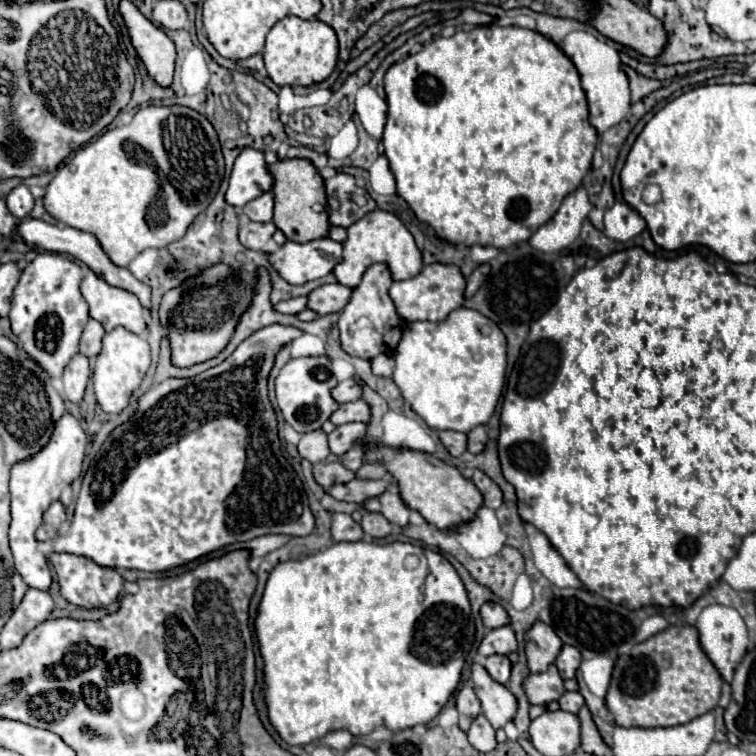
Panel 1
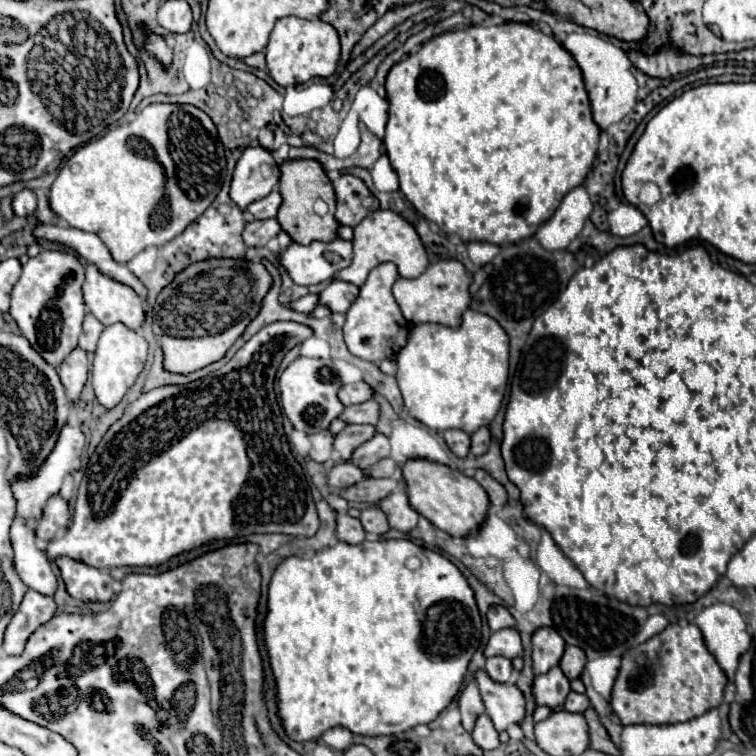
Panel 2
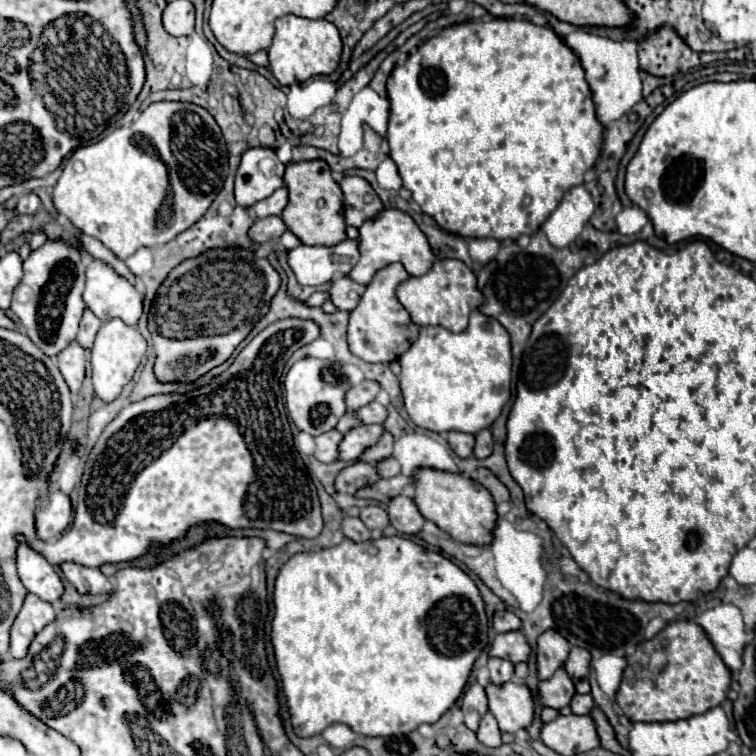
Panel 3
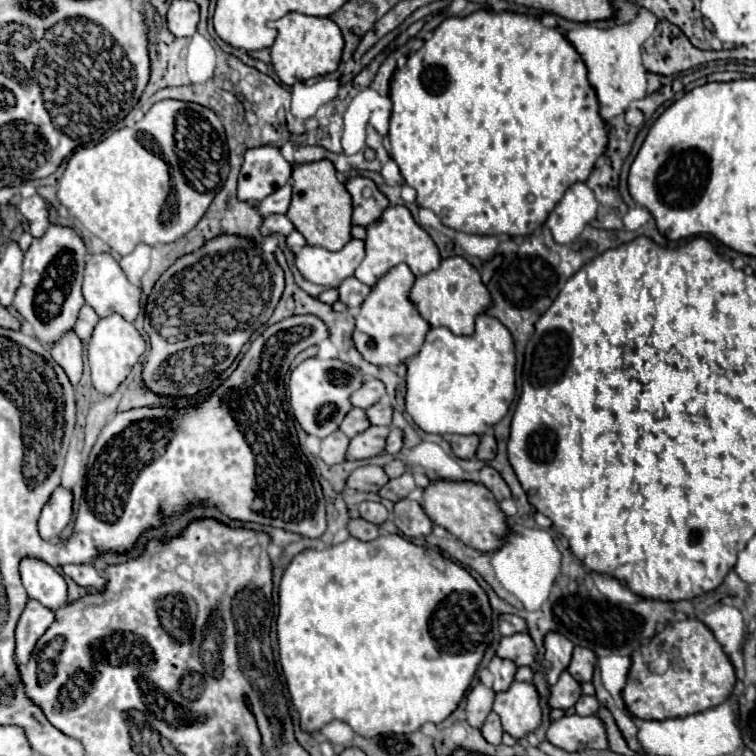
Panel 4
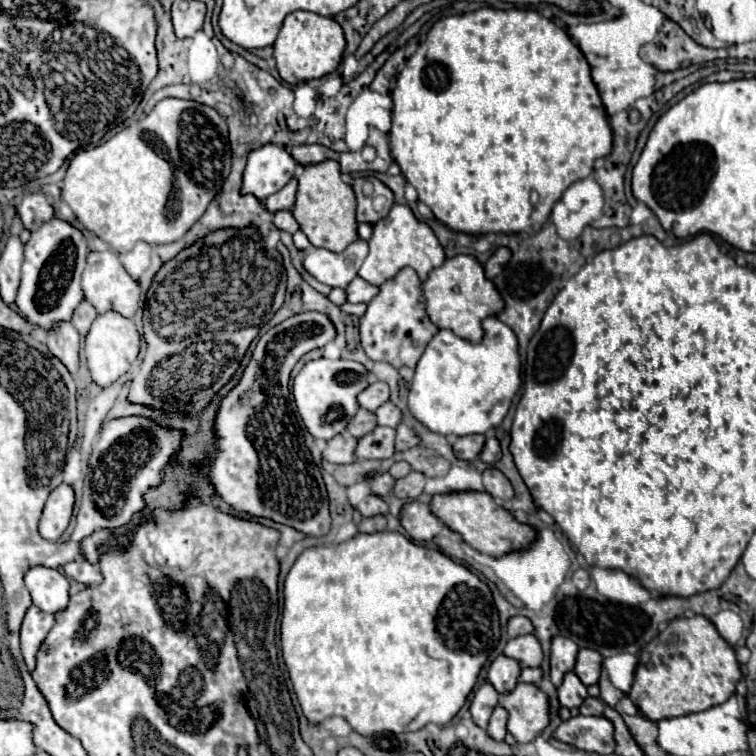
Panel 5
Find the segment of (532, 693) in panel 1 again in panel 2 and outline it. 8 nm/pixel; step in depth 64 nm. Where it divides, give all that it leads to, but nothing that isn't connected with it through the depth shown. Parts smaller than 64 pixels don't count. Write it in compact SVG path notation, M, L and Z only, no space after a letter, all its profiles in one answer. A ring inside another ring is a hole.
M558 666L544 676L536 676L534 680L534 698L538 706L540 704L546 704L550 708L562 706L568 694L570 694L570 680Z

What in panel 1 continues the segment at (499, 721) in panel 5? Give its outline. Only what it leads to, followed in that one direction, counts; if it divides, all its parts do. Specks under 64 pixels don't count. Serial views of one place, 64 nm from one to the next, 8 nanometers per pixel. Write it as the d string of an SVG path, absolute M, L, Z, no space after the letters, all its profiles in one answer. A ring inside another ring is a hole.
M482 714L476 720L472 720L472 726L468 730L468 740L480 752L490 752L498 744L496 742L496 730L492 728L492 724Z

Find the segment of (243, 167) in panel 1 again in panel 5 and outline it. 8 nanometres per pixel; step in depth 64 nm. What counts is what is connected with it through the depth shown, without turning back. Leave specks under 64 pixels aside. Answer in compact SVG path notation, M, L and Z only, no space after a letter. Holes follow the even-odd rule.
M266 144L248 154L244 170L244 194L254 194L258 200L266 200L270 194L282 190L294 176L296 160L286 152L284 146Z

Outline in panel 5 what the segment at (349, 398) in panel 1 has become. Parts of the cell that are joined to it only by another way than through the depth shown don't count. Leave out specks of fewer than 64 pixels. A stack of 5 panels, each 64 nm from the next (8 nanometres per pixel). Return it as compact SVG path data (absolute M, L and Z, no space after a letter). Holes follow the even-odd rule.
M374 380L362 394L360 394L360 406L366 410L376 412L382 404L386 404L390 400L390 388L388 384Z

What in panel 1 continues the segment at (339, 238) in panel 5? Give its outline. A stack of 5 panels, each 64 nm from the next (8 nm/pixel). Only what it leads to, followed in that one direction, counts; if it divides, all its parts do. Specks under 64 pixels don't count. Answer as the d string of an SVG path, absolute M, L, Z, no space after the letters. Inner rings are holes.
M280 160L276 164L268 166L274 176L274 196L276 196L276 208L274 208L274 224L292 240L296 242L310 242L316 238L326 238L330 230L328 221L328 200L326 200L326 188L324 178L314 168L310 160Z

